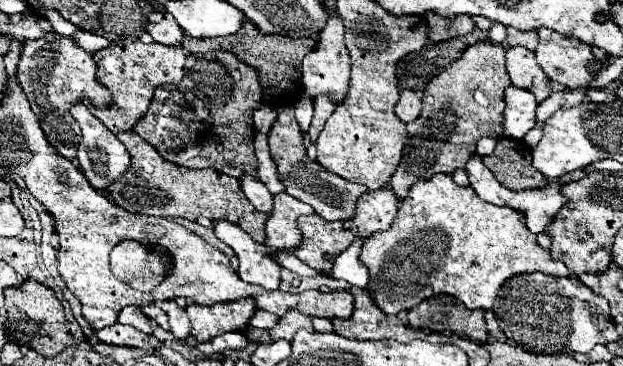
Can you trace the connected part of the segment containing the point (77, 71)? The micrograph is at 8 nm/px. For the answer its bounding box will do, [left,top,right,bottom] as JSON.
[17,33,111,159]

